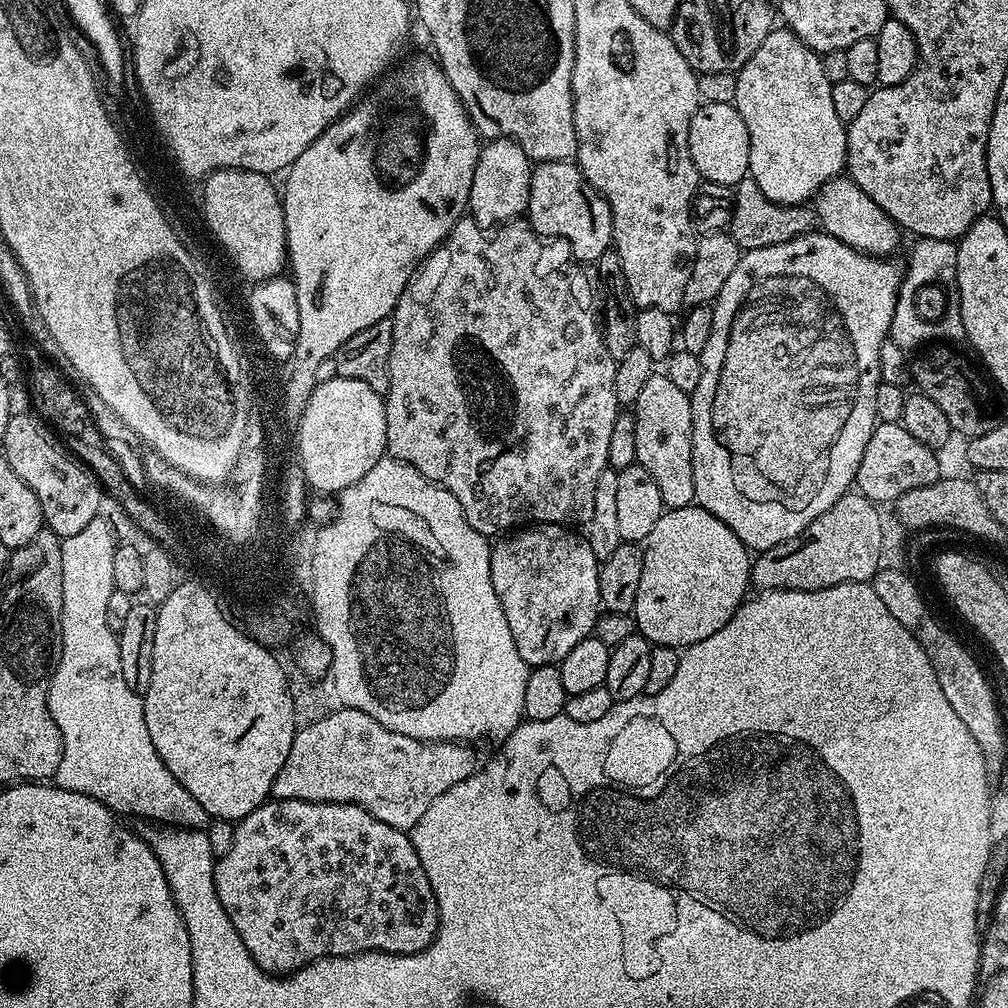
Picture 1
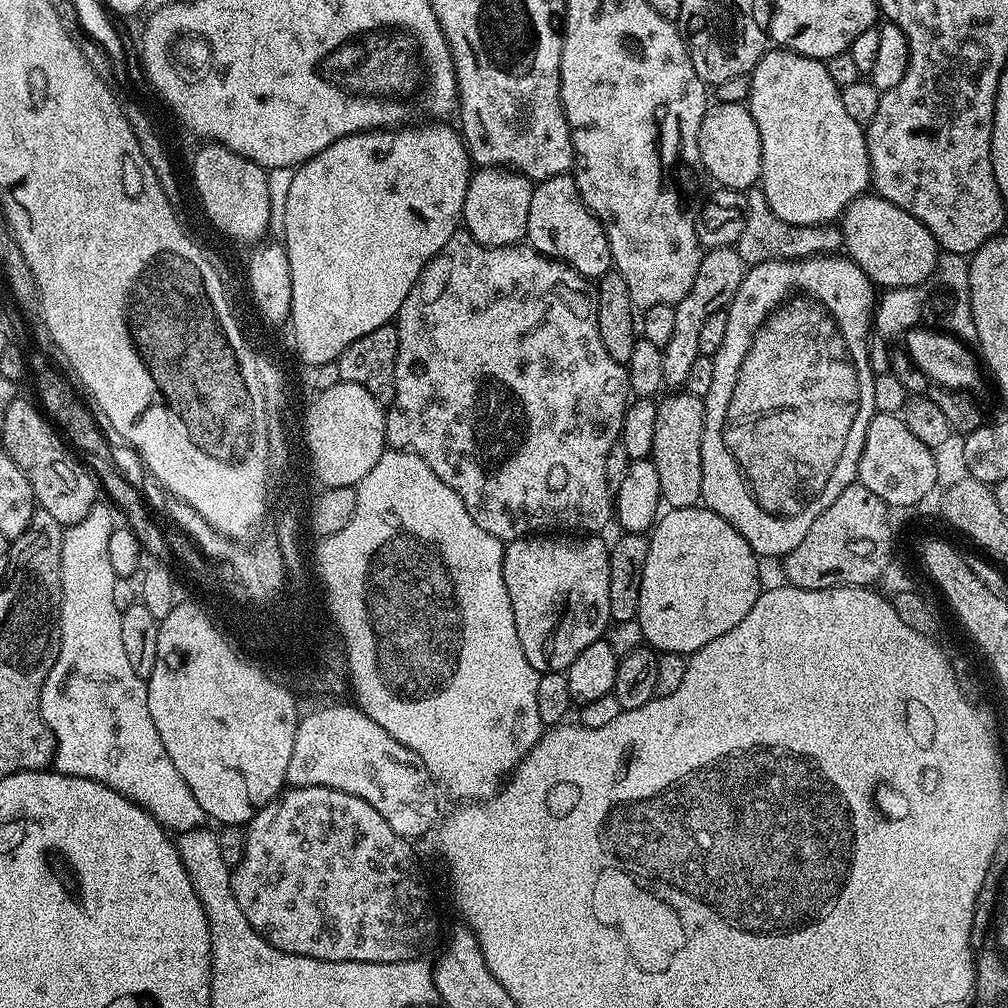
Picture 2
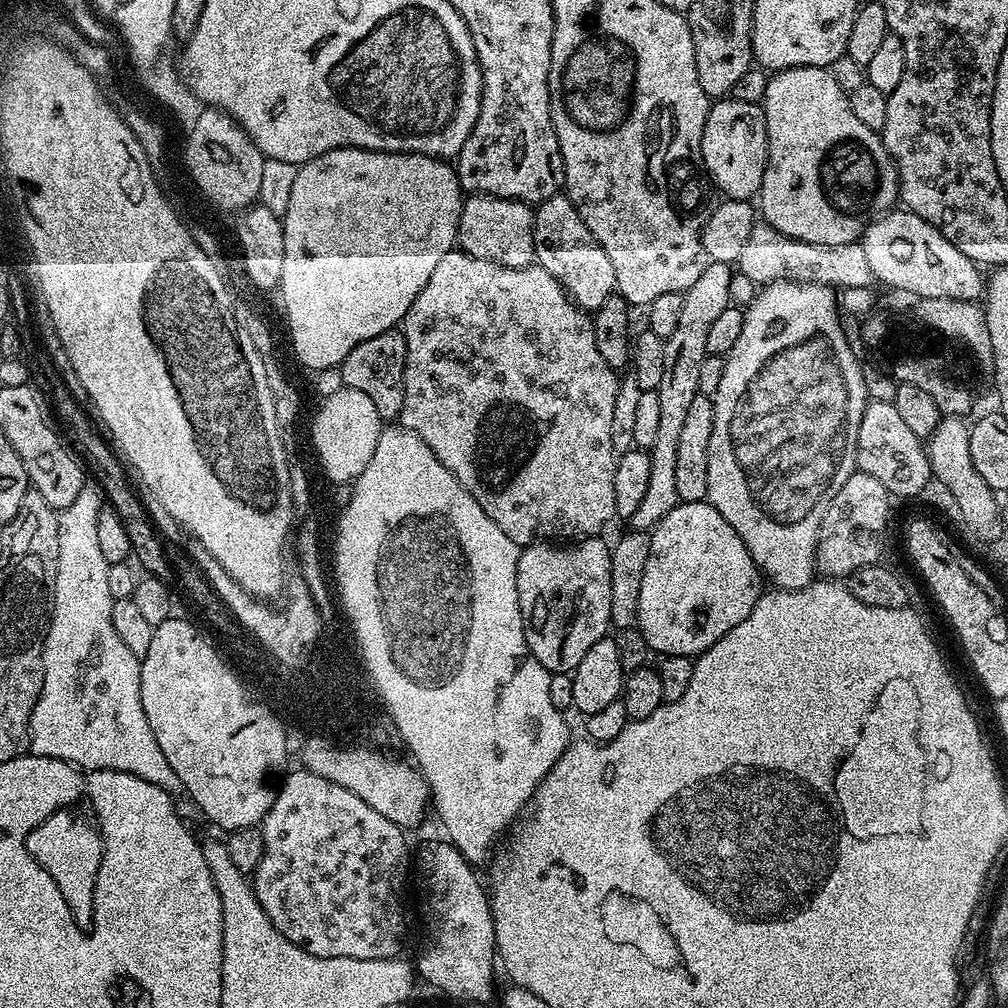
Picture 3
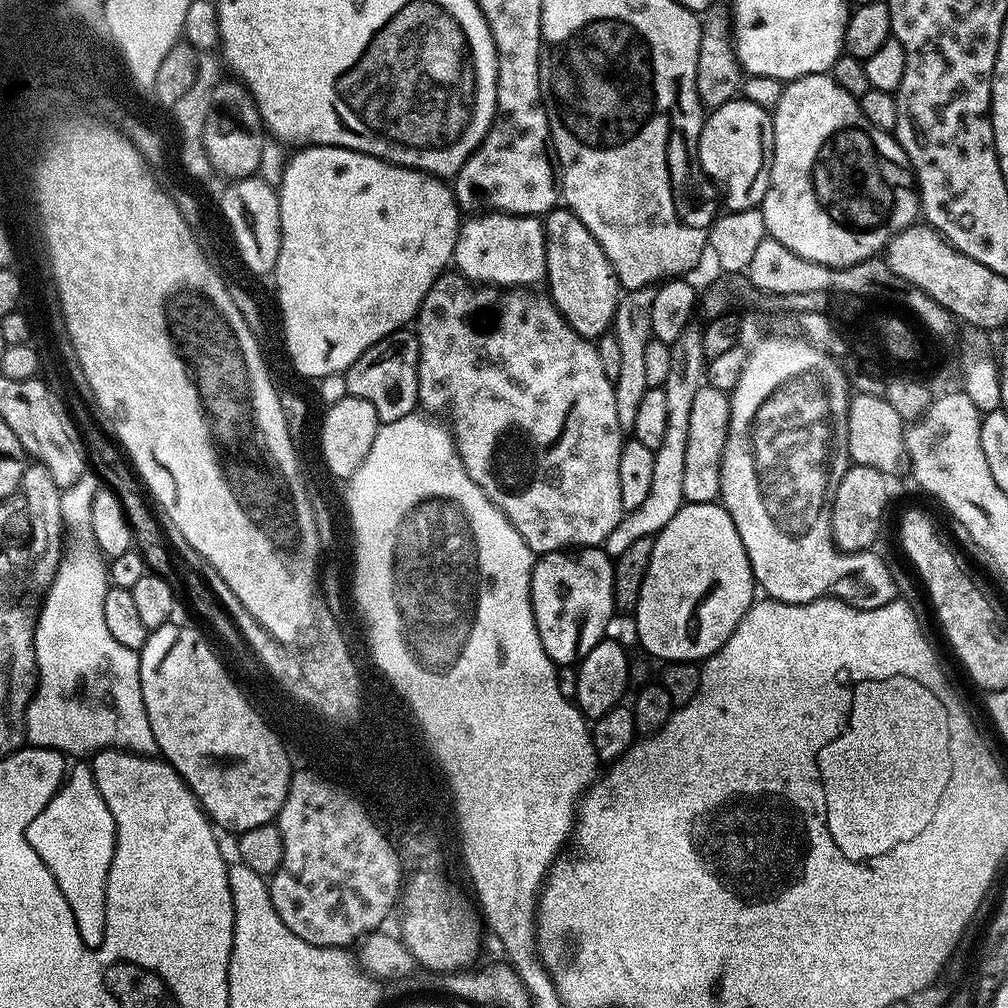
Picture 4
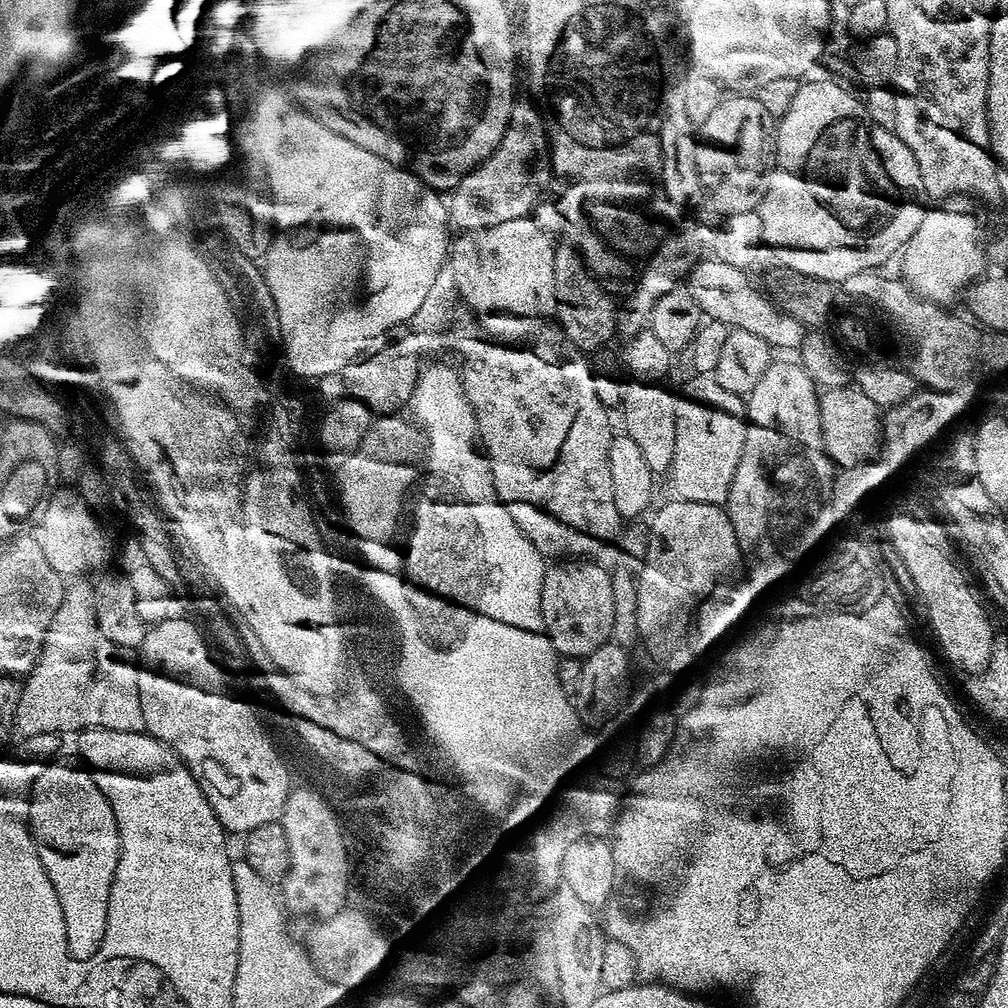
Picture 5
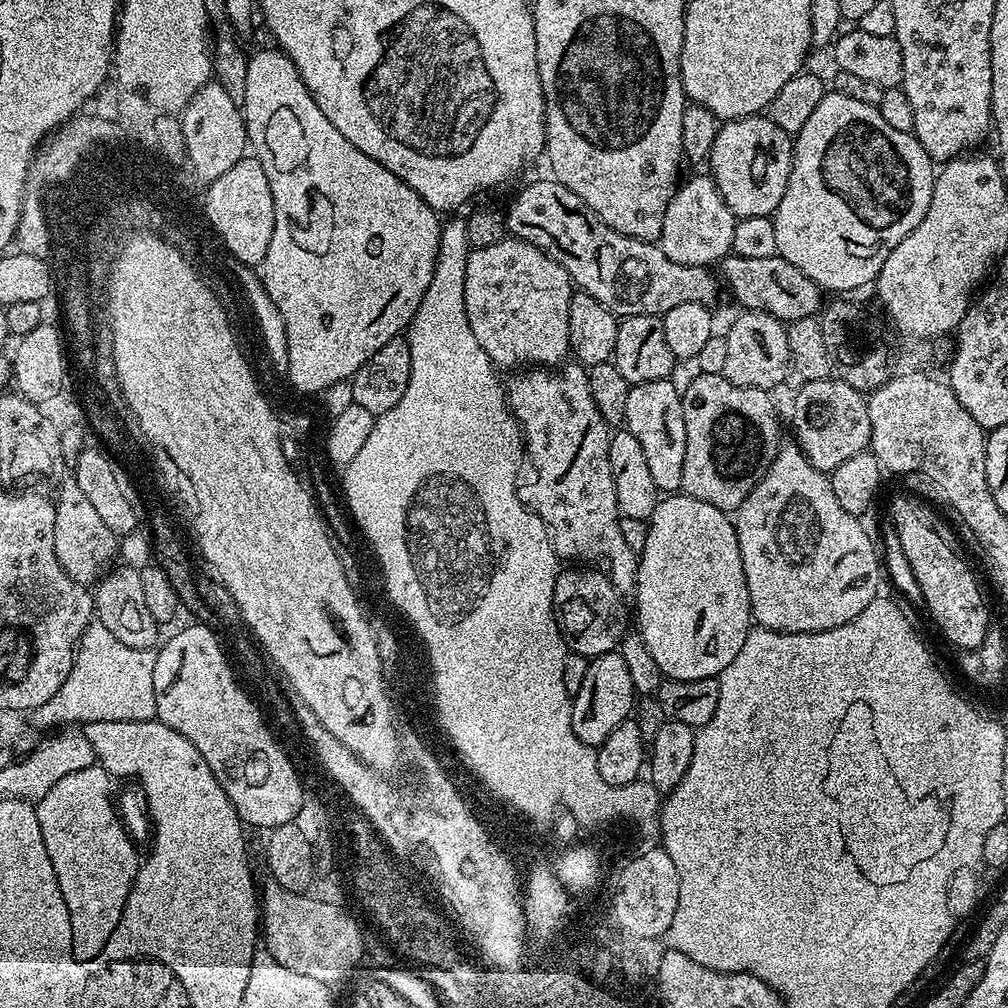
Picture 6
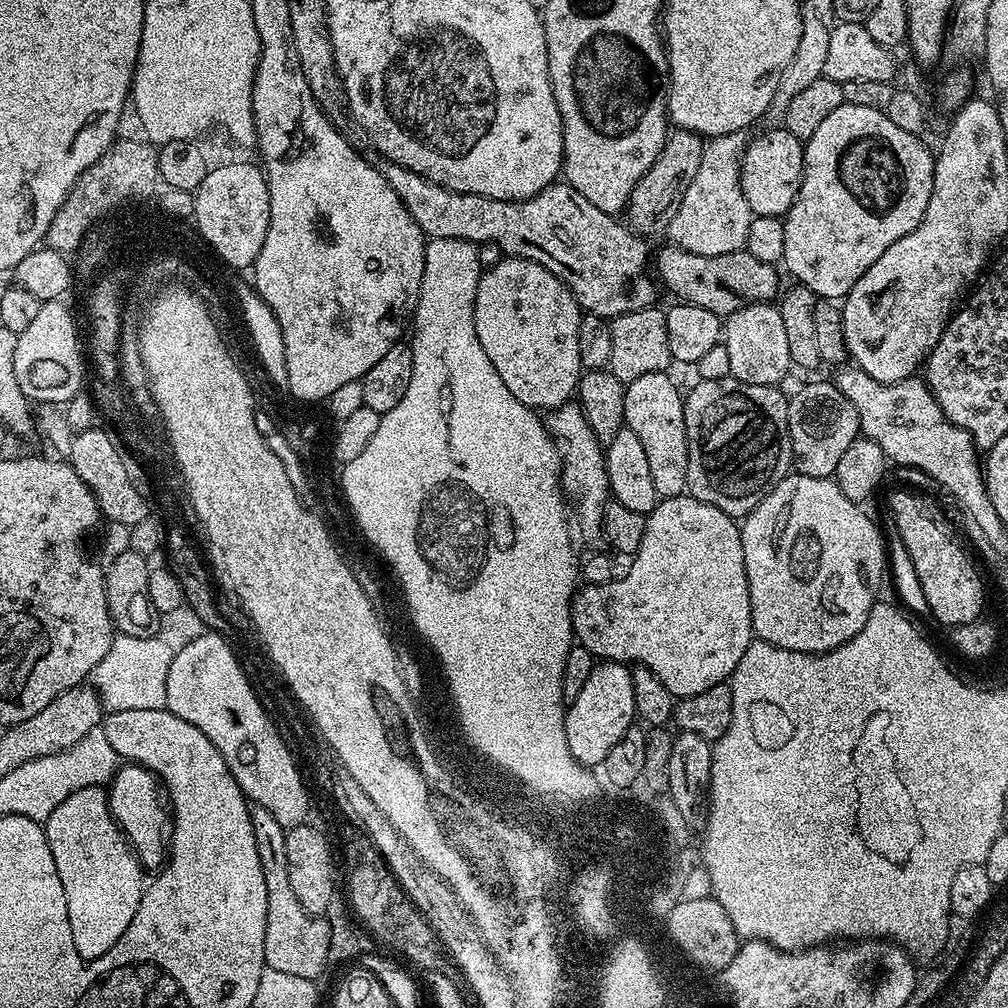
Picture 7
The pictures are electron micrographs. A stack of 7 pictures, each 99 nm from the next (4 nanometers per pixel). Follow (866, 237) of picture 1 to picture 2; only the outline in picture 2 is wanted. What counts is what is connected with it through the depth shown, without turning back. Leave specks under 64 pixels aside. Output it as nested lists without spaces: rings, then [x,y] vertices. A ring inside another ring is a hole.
[[[865,194],[856,200],[848,203],[838,227],[843,232],[844,245],[843,251],[848,259],[854,261],[869,278],[872,279],[873,285],[881,289],[890,288],[912,288],[915,284],[922,284],[935,273],[936,261],[938,259],[938,245],[936,239],[906,210],[894,206],[894,202],[886,202],[886,198],[875,194]]]

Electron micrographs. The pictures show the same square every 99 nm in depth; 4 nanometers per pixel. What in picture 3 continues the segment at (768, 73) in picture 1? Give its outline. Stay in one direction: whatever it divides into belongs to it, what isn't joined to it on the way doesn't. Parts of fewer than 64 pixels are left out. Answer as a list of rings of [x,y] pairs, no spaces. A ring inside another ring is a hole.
[[[781,68],[773,71],[768,78],[762,107],[766,118],[766,134],[768,135],[768,165],[764,171],[762,186],[758,193],[758,201],[760,200],[758,208],[763,219],[770,226],[774,226],[782,234],[795,240],[817,243],[818,246],[841,247],[846,243],[857,243],[863,237],[865,228],[876,217],[883,216],[885,212],[891,212],[897,207],[900,183],[896,174],[896,166],[892,162],[892,155],[886,150],[881,133],[870,130],[870,126],[864,125],[854,115],[854,110],[850,110],[848,93],[842,90],[842,86],[838,86],[838,82],[834,82],[828,68]]]

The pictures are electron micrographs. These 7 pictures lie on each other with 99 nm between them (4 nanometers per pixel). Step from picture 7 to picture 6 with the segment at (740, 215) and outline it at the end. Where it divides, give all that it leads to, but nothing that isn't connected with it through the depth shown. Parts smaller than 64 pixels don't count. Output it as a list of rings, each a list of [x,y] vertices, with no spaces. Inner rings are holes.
[[[704,174],[686,180],[677,187],[671,202],[666,206],[658,243],[670,262],[691,268],[712,266],[732,252],[734,226],[738,217],[730,210],[730,206],[726,206],[711,175]]]

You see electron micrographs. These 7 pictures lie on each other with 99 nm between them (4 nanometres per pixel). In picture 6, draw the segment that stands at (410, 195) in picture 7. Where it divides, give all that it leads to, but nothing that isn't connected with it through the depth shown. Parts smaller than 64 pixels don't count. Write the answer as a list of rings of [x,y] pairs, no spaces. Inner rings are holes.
[[[555,178],[547,179],[526,185],[509,202],[506,228],[515,239],[530,242],[535,248],[542,249],[554,262],[561,264],[579,291],[590,294],[590,298],[606,306],[606,310],[613,312],[617,318],[638,314],[662,318],[674,306],[682,306],[682,302],[715,305],[715,300],[720,296],[720,288],[722,292],[722,284],[711,267],[691,268],[678,262],[670,262],[659,243],[639,240],[636,236],[627,236],[606,226],[606,222],[602,222],[600,216],[594,214],[594,210],[590,210],[590,206],[586,206],[586,202],[578,198],[578,194],[574,194],[574,190],[562,186]]]

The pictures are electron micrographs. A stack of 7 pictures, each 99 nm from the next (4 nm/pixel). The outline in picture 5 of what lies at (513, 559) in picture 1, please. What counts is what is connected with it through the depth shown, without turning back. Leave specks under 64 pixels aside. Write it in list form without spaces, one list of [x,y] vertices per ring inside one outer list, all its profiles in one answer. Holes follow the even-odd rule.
[[[588,558],[556,562],[544,574],[542,614],[544,624],[610,624],[614,623],[613,573]]]

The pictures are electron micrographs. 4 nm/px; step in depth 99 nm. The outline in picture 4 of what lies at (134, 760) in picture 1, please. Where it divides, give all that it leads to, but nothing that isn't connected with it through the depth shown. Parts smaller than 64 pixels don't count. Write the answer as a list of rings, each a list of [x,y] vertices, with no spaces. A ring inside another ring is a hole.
[[[85,470],[60,493],[62,518],[71,539],[63,549],[56,577],[36,618],[36,691],[32,693],[32,701],[24,714],[24,731],[31,747],[53,748],[69,757],[78,756],[74,758],[87,757],[103,748],[121,748],[123,752],[137,752],[139,756],[156,756],[158,749],[154,742],[154,730],[150,730],[150,718],[146,718],[146,706],[142,702],[140,654],[122,646],[122,642],[114,642],[110,629],[106,627],[106,617],[102,614],[102,602],[106,602],[110,587],[106,560],[86,535],[94,494],[101,487],[96,473]]]

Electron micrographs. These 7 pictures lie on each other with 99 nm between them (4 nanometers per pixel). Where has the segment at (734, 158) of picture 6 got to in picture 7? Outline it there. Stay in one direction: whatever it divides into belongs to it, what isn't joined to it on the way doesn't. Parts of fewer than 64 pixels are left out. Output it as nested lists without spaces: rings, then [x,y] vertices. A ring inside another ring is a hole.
[[[783,126],[749,139],[740,157],[740,189],[753,216],[783,217],[796,201],[804,177],[804,141],[794,138]]]

